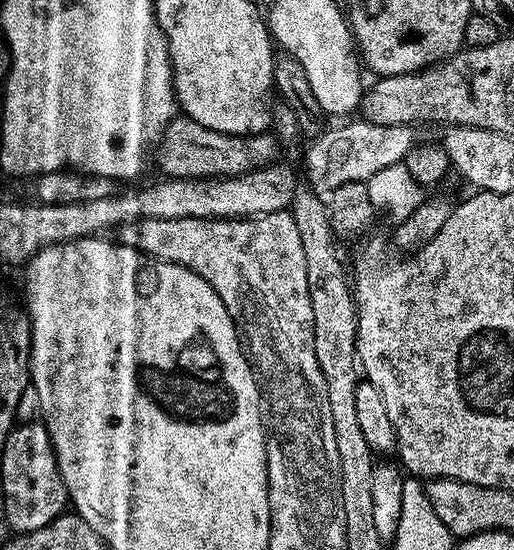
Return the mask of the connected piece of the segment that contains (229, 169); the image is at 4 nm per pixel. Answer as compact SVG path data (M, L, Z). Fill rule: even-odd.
M180 113L164 131L154 159L155 162L156 159L160 162L163 174L169 179L219 179L273 166L277 162L276 147L278 148L278 140L275 134L243 136L218 133L214 129L206 129L206 125L198 125L198 121Z

